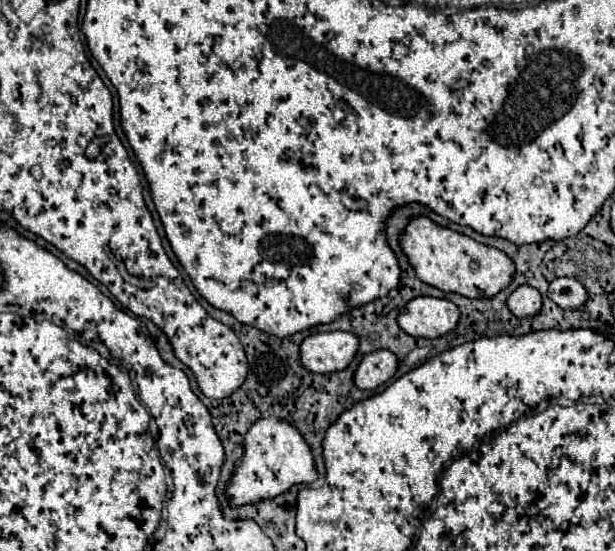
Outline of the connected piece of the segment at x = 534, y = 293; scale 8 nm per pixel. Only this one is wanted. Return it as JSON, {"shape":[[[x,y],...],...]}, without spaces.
{"shape":[[[520,285],[506,301],[508,309],[516,315],[516,317],[528,317],[528,315],[536,315],[536,311],[540,311],[542,307],[542,297],[538,293],[538,289],[530,287],[530,285]]]}

